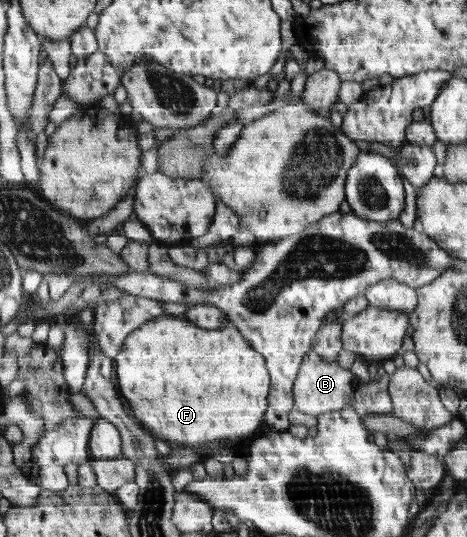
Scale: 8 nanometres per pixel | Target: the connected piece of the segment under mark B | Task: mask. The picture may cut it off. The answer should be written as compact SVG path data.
M312 350L306 354L293 387L295 406L305 416L312 415L320 419L326 413L352 406L353 393L359 384L356 376L350 370L340 368L337 360L324 361L316 351Z

